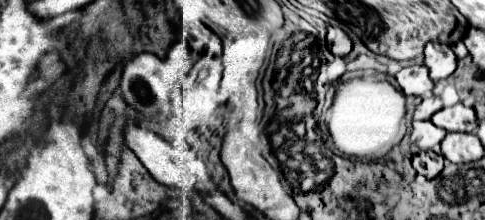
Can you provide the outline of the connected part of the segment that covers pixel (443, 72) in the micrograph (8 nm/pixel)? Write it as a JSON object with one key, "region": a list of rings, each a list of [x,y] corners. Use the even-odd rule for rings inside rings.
{"region":[[[439,42],[425,44],[425,66],[429,68],[429,76],[433,82],[449,78],[457,68],[455,52]]]}

